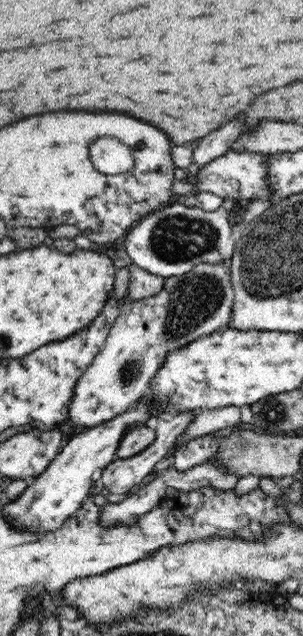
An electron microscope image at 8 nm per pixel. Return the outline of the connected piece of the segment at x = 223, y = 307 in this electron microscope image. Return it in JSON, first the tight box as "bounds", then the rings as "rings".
{"bounds":[65,261,235,429],"rings":[[[225,261],[214,262],[214,263],[201,263],[196,264],[191,270],[184,272],[183,274],[173,275],[164,277],[163,286],[161,290],[155,294],[155,296],[150,296],[149,298],[143,298],[143,300],[127,301],[121,305],[121,314],[117,316],[115,324],[111,327],[109,334],[107,335],[106,341],[104,342],[103,348],[93,358],[90,366],[87,366],[87,370],[83,371],[81,377],[76,380],[74,389],[72,390],[70,401],[67,403],[67,418],[65,420],[69,421],[70,426],[84,427],[85,429],[95,428],[103,422],[109,422],[113,418],[117,418],[119,414],[123,414],[125,410],[130,408],[130,404],[136,401],[145,391],[148,390],[148,384],[150,383],[150,378],[155,371],[161,368],[163,364],[163,358],[166,357],[167,352],[176,349],[182,344],[187,344],[196,338],[202,337],[204,334],[211,334],[217,330],[222,330],[223,328],[229,327],[231,324],[231,316],[233,316],[233,302],[234,302],[235,291],[233,290],[233,283],[231,283],[231,273],[229,272],[229,267]]]}

